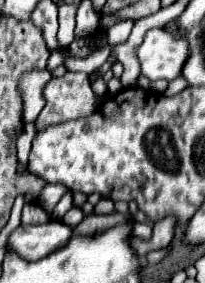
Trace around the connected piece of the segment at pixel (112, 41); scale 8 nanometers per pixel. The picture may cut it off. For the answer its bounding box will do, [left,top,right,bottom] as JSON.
[107,19,134,46]

